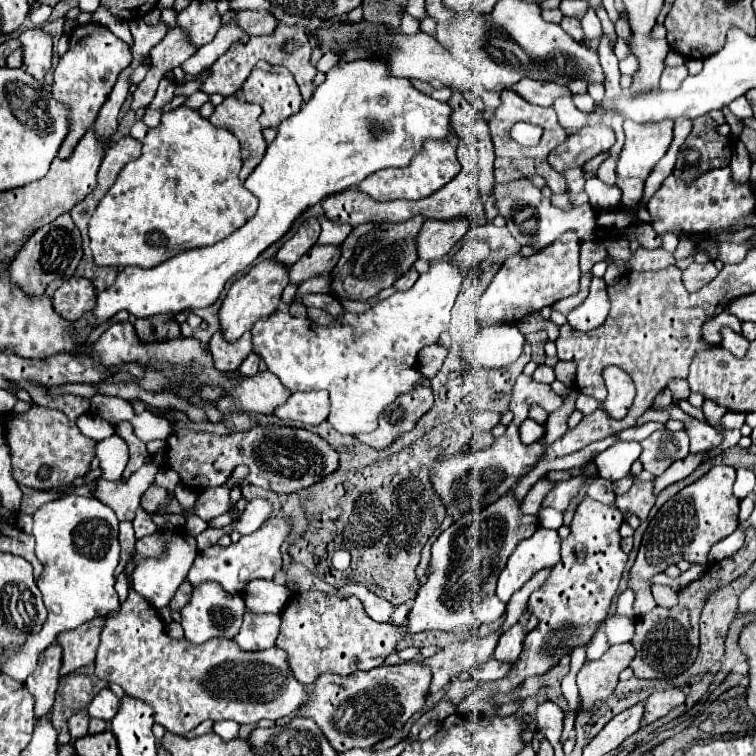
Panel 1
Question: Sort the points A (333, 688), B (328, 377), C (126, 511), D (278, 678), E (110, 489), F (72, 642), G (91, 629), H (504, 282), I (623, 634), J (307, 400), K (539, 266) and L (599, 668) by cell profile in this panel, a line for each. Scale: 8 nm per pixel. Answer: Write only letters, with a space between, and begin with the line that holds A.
A
B
C E
D
F G
H K
I
J
L

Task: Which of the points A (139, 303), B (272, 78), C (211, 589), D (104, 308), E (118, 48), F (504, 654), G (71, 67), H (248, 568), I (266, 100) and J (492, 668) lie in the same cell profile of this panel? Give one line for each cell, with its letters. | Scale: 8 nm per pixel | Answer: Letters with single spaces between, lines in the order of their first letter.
A D
B I
C
E G
F
H
J

